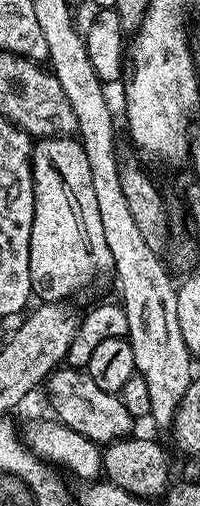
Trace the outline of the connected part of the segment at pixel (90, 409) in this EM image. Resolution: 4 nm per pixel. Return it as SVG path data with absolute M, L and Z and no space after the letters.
M60 367L47 378L46 389L58 424L77 431L77 435L85 435L85 439L95 442L100 447L106 447L112 441L121 440L122 437L132 436L133 418L125 409L121 397L114 393L101 391L101 387L97 387L97 383L93 383L93 379L86 371Z

